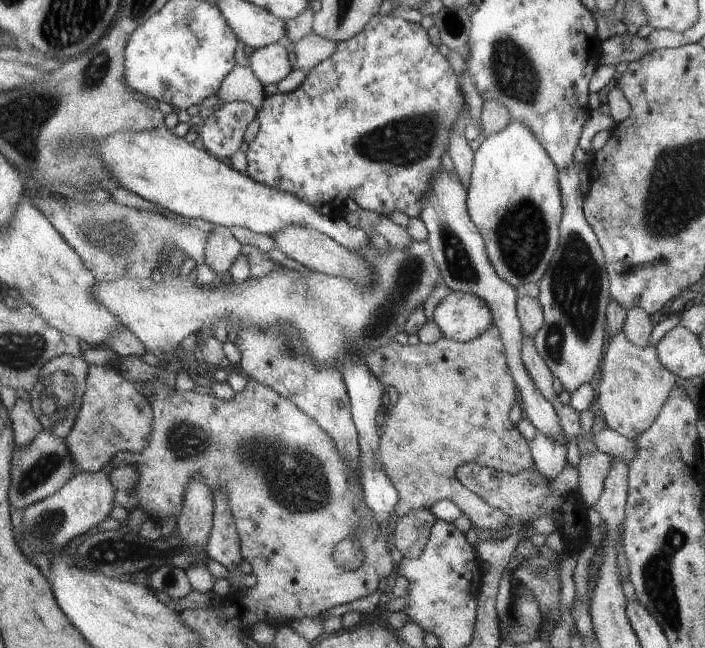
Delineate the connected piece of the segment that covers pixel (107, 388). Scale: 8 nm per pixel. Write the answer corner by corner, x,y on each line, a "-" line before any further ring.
91,365
88,372
83,406
66,441
78,472
97,474
109,469
113,456
121,452
141,454
149,446
155,418
150,400
131,381
131,376
123,376
120,367

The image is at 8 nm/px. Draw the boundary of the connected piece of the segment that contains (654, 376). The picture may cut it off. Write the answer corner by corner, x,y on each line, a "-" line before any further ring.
623,330
607,338
597,376
597,397
594,402
599,406
608,430
615,430
621,436
632,439
653,424
675,384
673,374
657,362
655,347
633,346
625,338

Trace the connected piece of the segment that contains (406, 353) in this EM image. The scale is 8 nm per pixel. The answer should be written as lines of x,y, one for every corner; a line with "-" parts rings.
493,323
483,336
466,343
445,336
431,344
389,342
369,354
367,362
369,370
381,380
381,384
394,386
398,391
398,401
393,404
380,428
383,433
379,446
379,462
400,494
395,514
407,516
409,512
423,507
432,510
435,504
449,499
461,508
463,514
467,514
475,529
490,533
505,527
509,516
487,504
487,500
468,489
457,476
459,466
465,464
479,464
507,474
517,474
533,466
534,460
526,440
507,420
507,410
515,402
515,386
513,376
509,376
505,342
497,324

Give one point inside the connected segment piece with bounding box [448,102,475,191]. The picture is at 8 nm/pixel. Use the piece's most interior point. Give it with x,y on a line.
460,152

